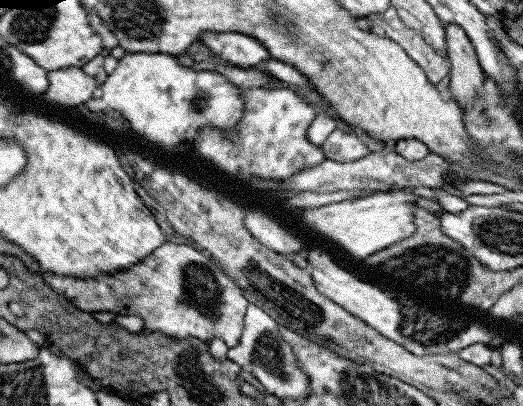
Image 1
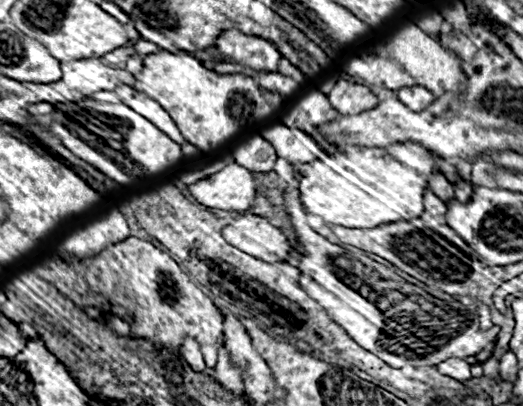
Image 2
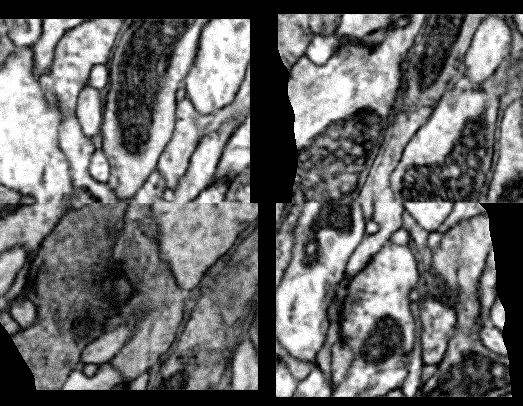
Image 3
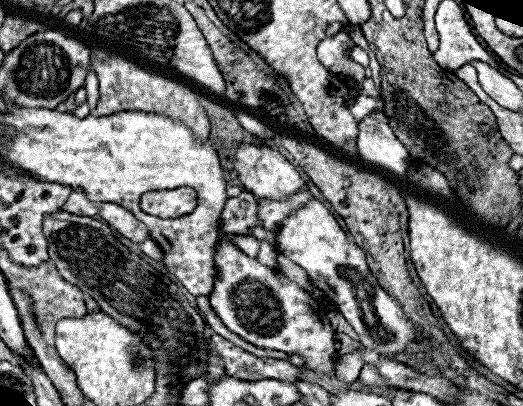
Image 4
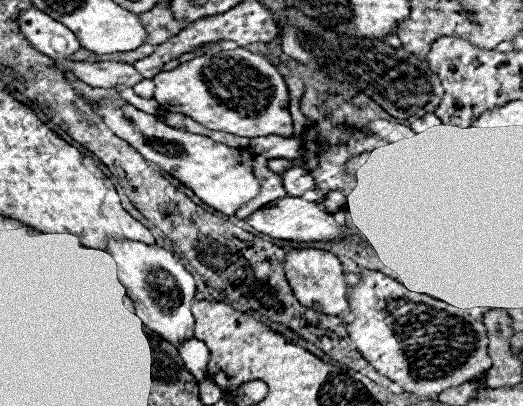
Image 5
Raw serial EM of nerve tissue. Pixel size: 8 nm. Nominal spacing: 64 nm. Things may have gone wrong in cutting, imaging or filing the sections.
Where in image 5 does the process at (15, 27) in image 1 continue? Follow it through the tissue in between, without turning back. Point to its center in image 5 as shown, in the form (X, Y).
(102, 26)

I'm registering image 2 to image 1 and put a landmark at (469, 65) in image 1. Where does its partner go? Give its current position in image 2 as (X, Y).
(462, 21)

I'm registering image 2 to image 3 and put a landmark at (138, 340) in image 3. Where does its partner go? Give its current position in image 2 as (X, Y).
(174, 301)

